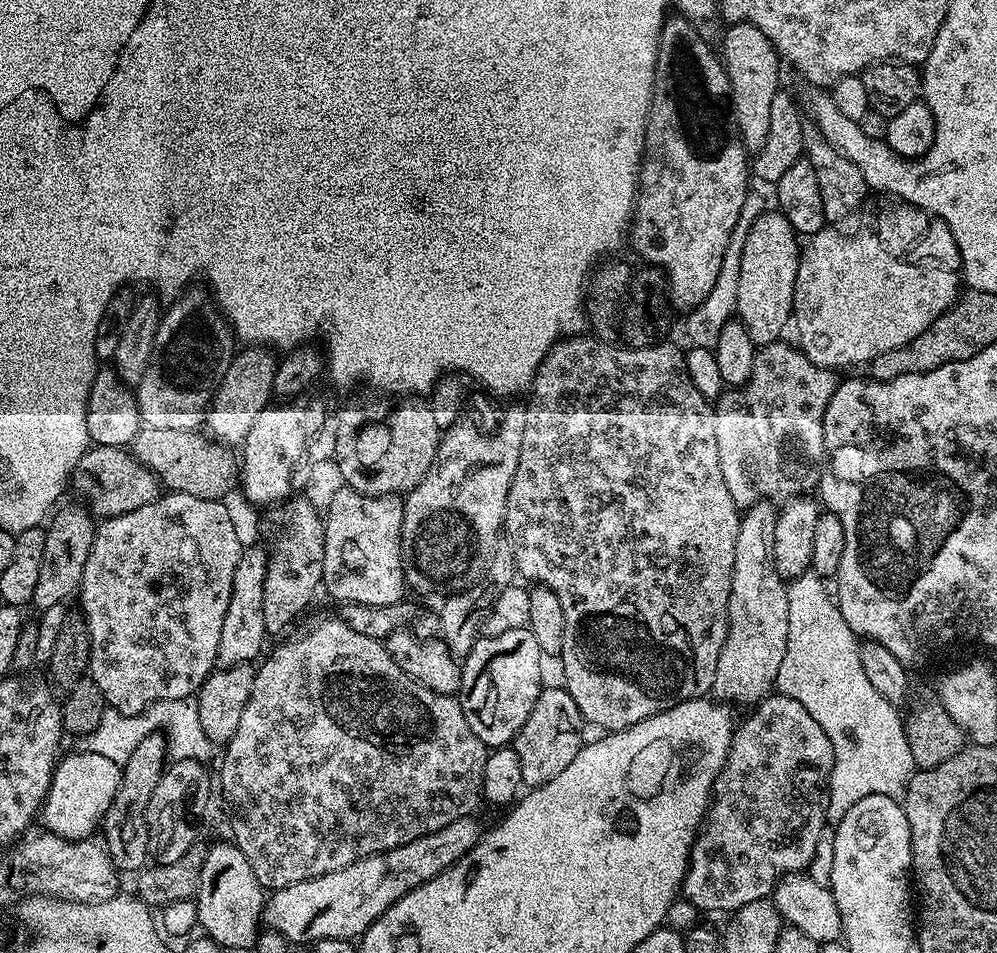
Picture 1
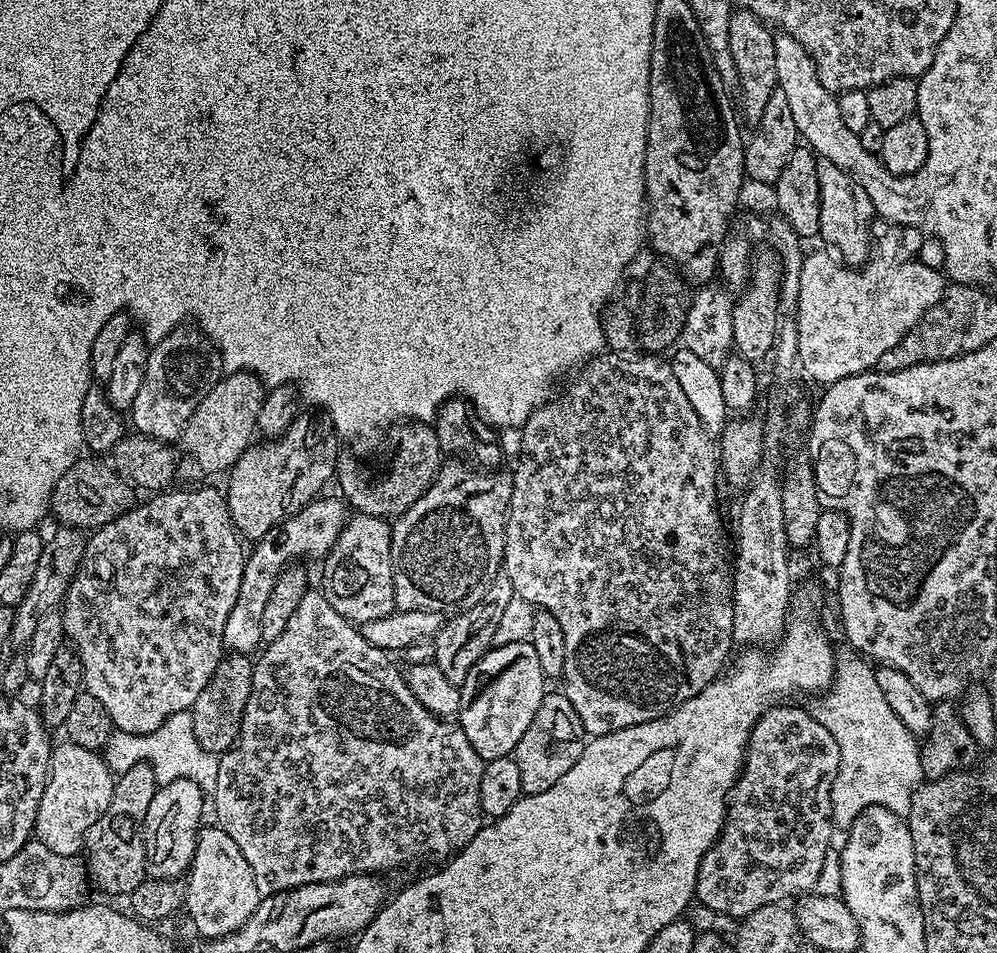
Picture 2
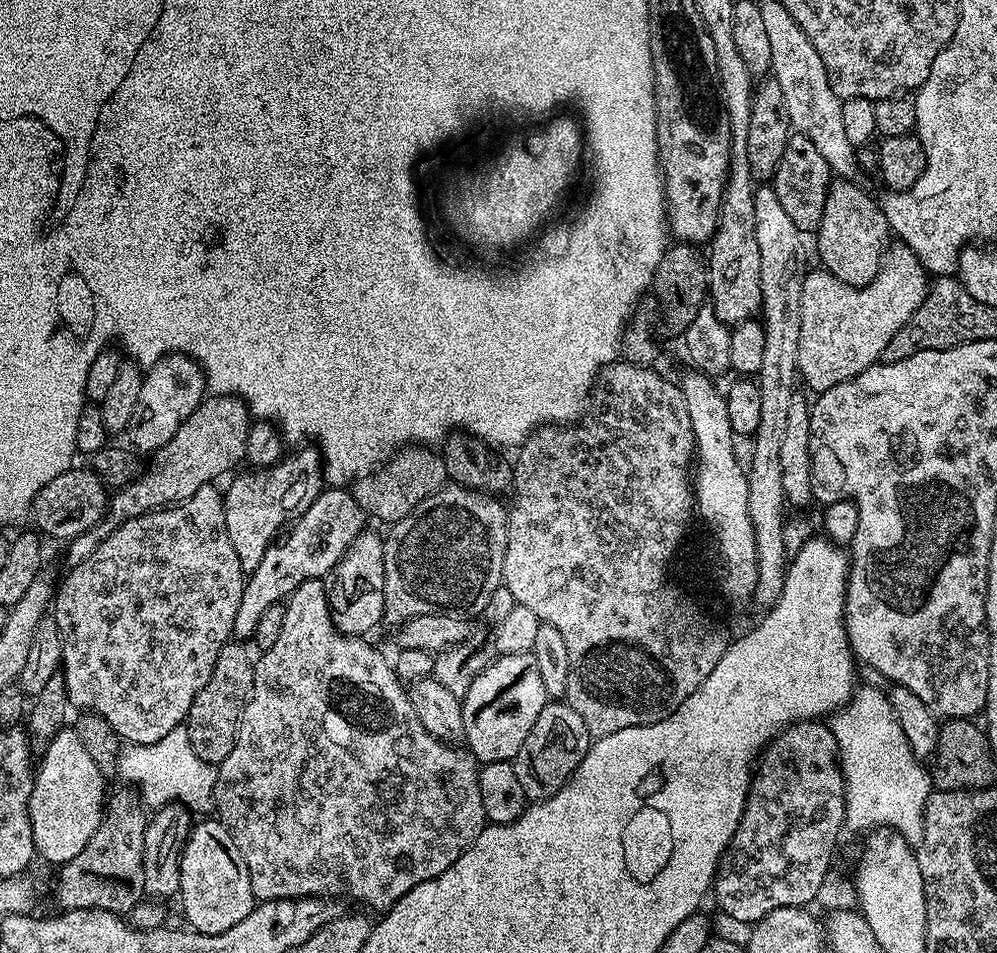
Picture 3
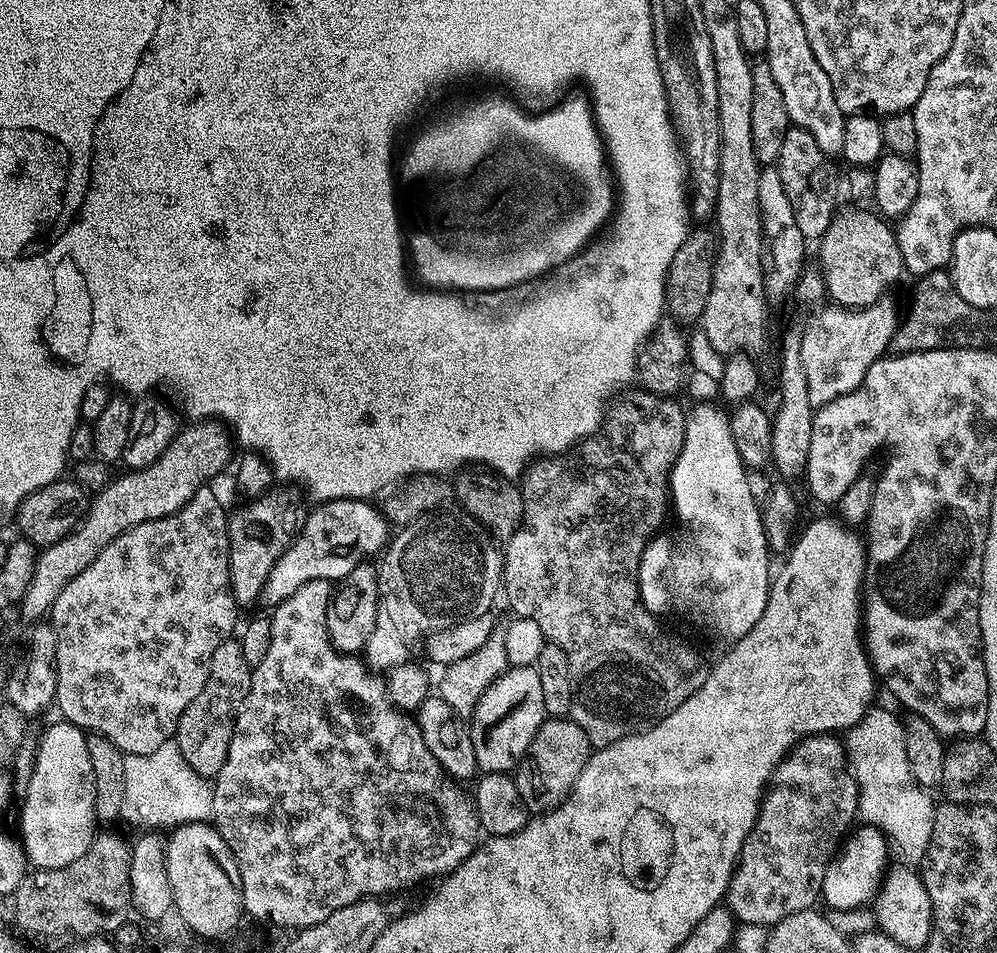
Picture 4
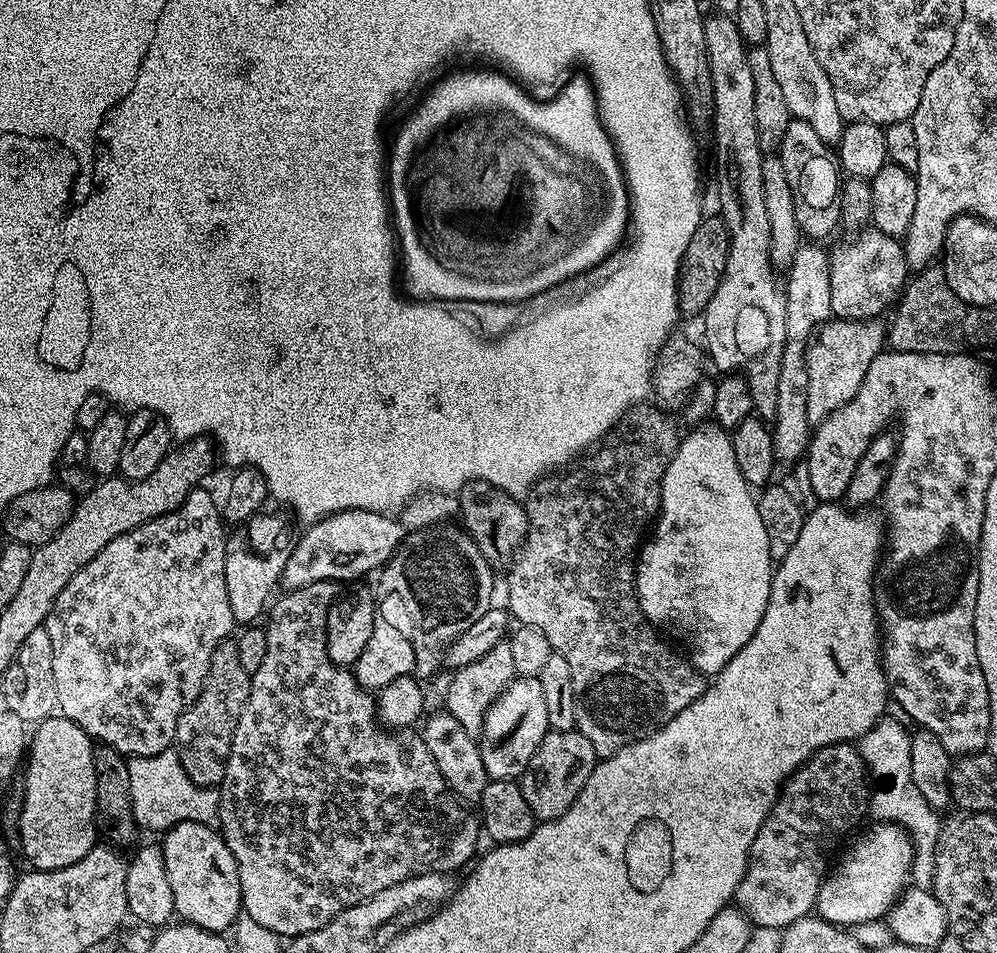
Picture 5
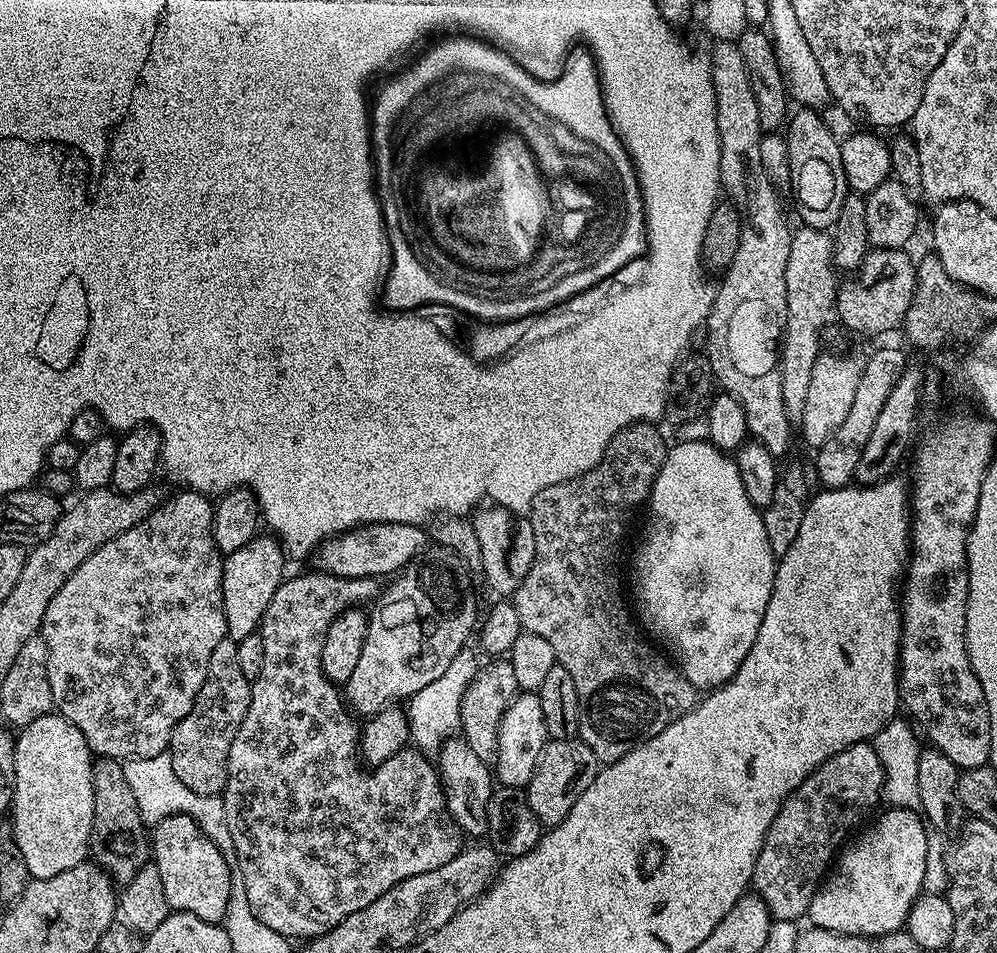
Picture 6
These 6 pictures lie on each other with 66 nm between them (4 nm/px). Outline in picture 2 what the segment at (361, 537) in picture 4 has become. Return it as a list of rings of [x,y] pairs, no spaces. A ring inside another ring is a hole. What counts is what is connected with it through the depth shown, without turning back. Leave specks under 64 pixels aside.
[[[324,494],[311,500],[301,512],[271,528],[251,545],[252,548],[244,557],[242,586],[238,586],[238,598],[230,610],[230,618],[226,618],[224,647],[229,653],[252,654],[261,647],[262,610],[266,610],[266,601],[270,598],[270,590],[274,590],[274,582],[278,582],[285,568],[293,562],[300,562],[303,556],[327,557],[334,542],[338,542],[338,534],[342,534],[349,515],[349,505],[339,495]]]

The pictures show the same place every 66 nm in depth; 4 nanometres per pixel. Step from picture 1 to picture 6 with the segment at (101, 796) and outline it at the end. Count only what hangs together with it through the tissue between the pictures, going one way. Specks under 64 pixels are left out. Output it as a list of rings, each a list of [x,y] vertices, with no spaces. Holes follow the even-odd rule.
[[[49,714],[19,729],[14,754],[16,785],[12,795],[10,819],[18,848],[26,858],[31,879],[54,878],[54,874],[62,874],[62,870],[70,870],[85,863],[92,843],[94,822],[93,759],[94,753],[88,747],[82,730],[78,730],[78,726],[74,726],[64,716]]]

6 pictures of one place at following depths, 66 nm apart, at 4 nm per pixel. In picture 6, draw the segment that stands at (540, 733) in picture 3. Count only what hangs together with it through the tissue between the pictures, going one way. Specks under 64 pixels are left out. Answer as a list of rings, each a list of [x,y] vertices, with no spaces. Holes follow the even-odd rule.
[[[549,739],[534,766],[534,774],[526,789],[530,810],[534,810],[541,825],[551,826],[562,823],[566,814],[570,814],[574,802],[578,802],[578,798],[582,798],[586,786],[590,786],[590,782],[594,782],[597,771],[598,761],[594,750],[590,750],[590,746],[586,746],[583,739]]]

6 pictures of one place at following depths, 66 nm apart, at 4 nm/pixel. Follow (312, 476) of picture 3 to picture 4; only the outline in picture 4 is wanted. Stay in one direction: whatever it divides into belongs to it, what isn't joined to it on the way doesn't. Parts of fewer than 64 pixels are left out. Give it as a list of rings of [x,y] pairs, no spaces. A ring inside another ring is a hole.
[[[276,486],[258,496],[249,499],[248,504],[244,504],[235,513],[234,511],[228,517],[228,557],[230,558],[230,580],[232,593],[236,599],[237,605],[256,604],[260,596],[261,589],[266,584],[266,578],[274,562],[278,560],[290,543],[290,532],[288,536],[288,527],[292,524],[291,512],[295,510],[296,503],[300,496],[295,492],[297,489],[292,486]]]

